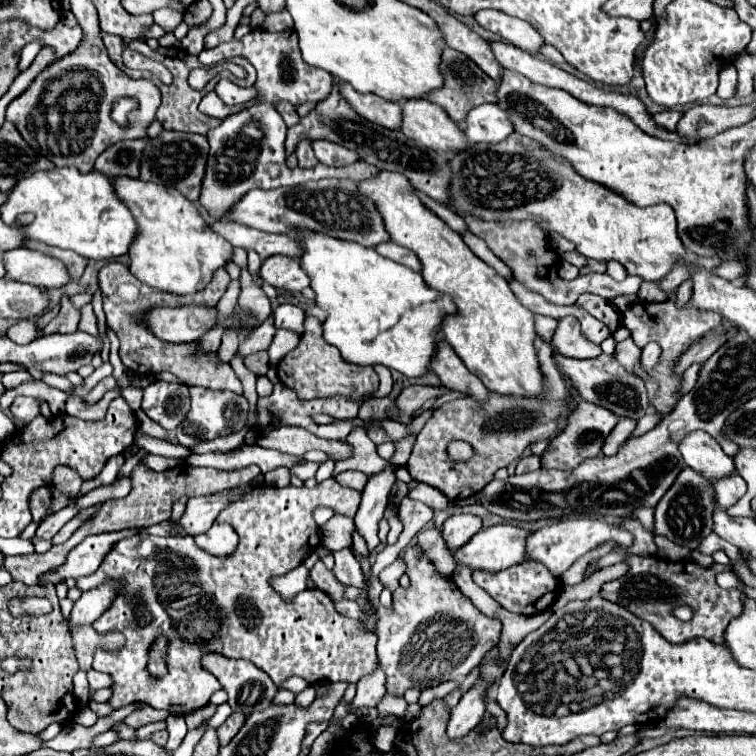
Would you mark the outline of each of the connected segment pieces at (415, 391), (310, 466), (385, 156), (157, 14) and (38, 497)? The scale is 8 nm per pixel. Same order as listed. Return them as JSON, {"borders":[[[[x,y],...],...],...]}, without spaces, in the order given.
{"borders":[[[[417,384],[409,386],[397,398],[397,410],[401,412],[401,416],[395,416],[393,410],[391,410],[391,416],[399,422],[409,422],[413,418],[413,412],[417,408],[421,408],[427,400],[439,398],[447,392],[449,392],[449,388],[445,388],[445,386],[417,386]]],[[[307,462],[305,464],[297,465],[291,468],[291,474],[300,477],[302,481],[313,478],[319,468],[319,464],[314,462]]],[[[337,84],[333,86],[331,94],[327,96],[327,100],[319,102],[317,108],[299,120],[299,124],[295,124],[293,128],[287,130],[287,140],[285,140],[285,152],[287,156],[293,154],[295,146],[301,142],[301,140],[331,140],[339,146],[345,146],[349,150],[359,150],[359,156],[361,160],[365,160],[367,164],[373,164],[375,168],[379,170],[391,170],[391,172],[401,172],[405,174],[411,184],[427,194],[429,198],[433,200],[439,200],[439,202],[447,202],[447,180],[451,178],[449,176],[449,168],[447,168],[447,160],[449,156],[445,152],[435,152],[435,150],[429,150],[429,148],[423,148],[421,144],[415,144],[415,140],[409,140],[401,130],[389,130],[389,128],[383,128],[383,126],[377,126],[361,116],[357,116],[349,104],[339,96],[337,92]]],[[[163,8],[163,10],[153,12],[153,20],[161,28],[165,28],[165,32],[173,32],[177,28],[177,24],[183,20],[183,14],[175,12],[175,10],[169,10],[169,8]]],[[[39,488],[39,492],[31,494],[31,514],[35,522],[41,522],[49,516],[49,508],[53,504],[51,488]]]]}

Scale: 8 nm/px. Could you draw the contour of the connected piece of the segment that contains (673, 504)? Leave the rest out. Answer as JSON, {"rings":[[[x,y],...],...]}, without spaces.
{"rings":[[[685,466],[667,494],[659,500],[655,508],[655,534],[667,534],[669,540],[695,550],[699,542],[713,532],[713,512],[717,508],[715,484],[701,472]]]}

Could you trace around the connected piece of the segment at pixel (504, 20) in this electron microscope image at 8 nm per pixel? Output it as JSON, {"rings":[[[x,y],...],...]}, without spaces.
{"rings":[[[501,10],[477,12],[475,20],[483,28],[491,30],[493,34],[501,36],[503,40],[511,42],[513,46],[517,46],[517,48],[521,48],[525,52],[539,54],[539,50],[543,46],[543,38],[539,36],[539,32],[531,24],[527,24],[527,22],[523,22],[519,18],[515,20],[515,18],[511,18],[509,14],[501,12]]]}

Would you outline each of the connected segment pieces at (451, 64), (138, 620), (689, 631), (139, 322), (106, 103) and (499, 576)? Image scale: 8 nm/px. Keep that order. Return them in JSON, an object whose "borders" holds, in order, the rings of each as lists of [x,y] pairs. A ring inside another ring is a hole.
{"borders":[[[[445,46],[443,52],[441,52],[441,64],[439,64],[439,70],[443,74],[443,86],[437,88],[437,90],[431,90],[427,94],[427,98],[435,104],[439,104],[449,116],[451,120],[455,122],[461,122],[463,116],[467,114],[467,110],[479,106],[479,104],[485,104],[485,102],[495,102],[495,88],[497,88],[497,82],[491,80],[471,58],[463,56],[461,52]]],[[[333,478],[323,480],[315,488],[295,488],[295,486],[257,486],[253,492],[245,494],[243,500],[227,506],[217,521],[230,523],[239,536],[239,546],[229,558],[217,558],[205,554],[201,548],[195,546],[191,536],[185,538],[161,538],[161,536],[147,536],[135,534],[123,538],[115,544],[109,554],[105,556],[103,564],[89,576],[77,578],[77,588],[87,592],[97,588],[109,580],[119,584],[117,596],[95,622],[93,628],[97,632],[119,630],[125,634],[127,644],[123,652],[99,652],[99,672],[111,676],[111,698],[107,700],[109,706],[115,710],[137,700],[151,704],[153,708],[169,710],[171,714],[185,716],[201,706],[205,706],[215,690],[221,688],[219,680],[207,670],[201,668],[201,656],[205,652],[219,652],[229,658],[243,658],[265,670],[273,682],[285,682],[291,676],[301,676],[307,682],[359,682],[363,676],[375,672],[375,634],[371,634],[361,620],[347,618],[335,610],[333,600],[321,590],[303,590],[293,600],[283,600],[279,592],[273,590],[269,584],[271,578],[283,576],[289,570],[297,568],[307,550],[315,550],[319,546],[319,526],[313,518],[317,506],[327,506],[335,514],[343,514],[355,518],[355,512],[361,502],[361,492],[353,488],[345,488],[337,484]],[[165,634],[169,638],[169,652],[167,652],[167,676],[153,680],[145,666],[147,666],[147,652],[149,644],[159,636]]],[[[615,546],[613,552],[625,556],[625,564],[629,566],[629,570],[621,578],[605,582],[599,590],[601,598],[613,604],[621,604],[641,620],[647,620],[669,642],[677,644],[691,638],[707,638],[715,644],[723,644],[723,628],[727,628],[731,618],[743,612],[747,600],[747,594],[741,588],[723,590],[715,582],[717,574],[721,572],[735,574],[731,564],[711,564],[707,568],[693,560],[671,562],[655,556],[635,556],[621,546]],[[677,606],[689,606],[693,610],[693,618],[689,622],[681,622],[679,618],[675,618],[671,612]]],[[[107,262],[101,270],[99,270],[99,288],[103,292],[103,310],[107,316],[107,324],[117,332],[119,340],[121,340],[121,348],[119,348],[119,356],[121,362],[125,364],[125,369],[129,373],[137,376],[145,376],[146,374],[157,374],[167,370],[171,374],[175,374],[179,380],[183,380],[189,386],[203,386],[203,388],[211,388],[211,390],[231,390],[231,392],[239,392],[243,394],[243,386],[241,380],[237,378],[237,374],[233,372],[231,364],[227,362],[219,362],[219,354],[217,352],[201,352],[199,350],[199,340],[189,342],[189,344],[169,344],[165,340],[159,340],[151,328],[145,322],[145,316],[149,314],[151,308],[157,306],[207,306],[213,308],[219,298],[225,294],[231,278],[225,272],[225,268],[215,270],[211,282],[207,284],[207,288],[203,288],[197,294],[191,296],[171,296],[171,294],[163,294],[157,290],[149,290],[149,288],[137,288],[137,298],[133,300],[125,300],[125,296],[117,294],[117,286],[125,284],[125,282],[135,282],[137,278],[129,272],[129,268],[121,262]]],[[[99,22],[95,24],[95,28],[93,28],[93,24],[81,24],[81,28],[83,28],[83,42],[79,44],[79,48],[75,52],[59,58],[57,62],[49,64],[47,68],[43,68],[35,76],[35,80],[29,84],[29,88],[7,106],[7,120],[17,126],[23,140],[31,148],[35,148],[39,154],[43,154],[55,166],[75,166],[79,172],[91,172],[97,156],[111,144],[125,140],[125,138],[145,138],[147,136],[147,128],[155,120],[155,112],[161,104],[161,92],[151,80],[133,80],[111,62],[111,58],[107,56],[107,48],[103,46],[103,40],[101,40]],[[121,96],[133,96],[139,100],[139,108],[133,112],[129,128],[119,128],[109,116],[113,100],[117,100]]],[[[523,560],[515,566],[499,570],[499,572],[475,572],[473,582],[477,586],[481,586],[491,598],[495,598],[509,612],[525,614],[525,616],[531,616],[531,614],[537,614],[537,612],[543,612],[545,608],[549,608],[559,592],[559,580],[555,576],[551,576],[551,572],[547,572],[547,568],[543,564],[533,562],[533,560]]]]}

